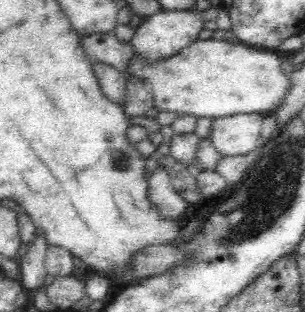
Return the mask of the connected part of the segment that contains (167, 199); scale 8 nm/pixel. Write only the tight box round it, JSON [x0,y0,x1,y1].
[148,166,189,218]

